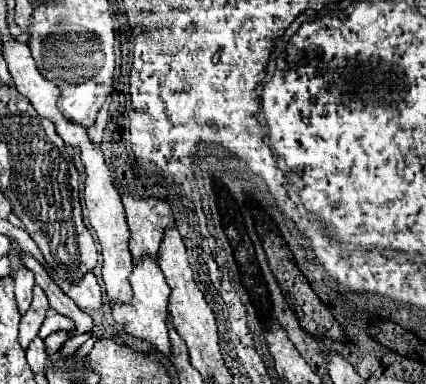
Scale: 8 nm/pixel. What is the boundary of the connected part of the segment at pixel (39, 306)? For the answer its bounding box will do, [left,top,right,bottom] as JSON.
[20,286,48,350]

